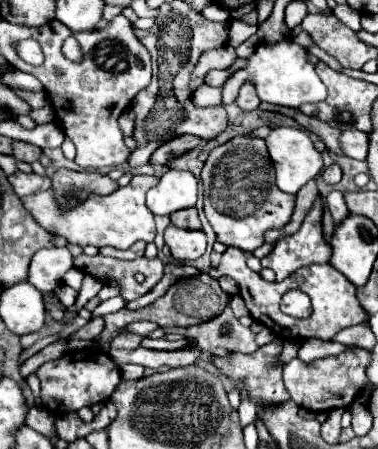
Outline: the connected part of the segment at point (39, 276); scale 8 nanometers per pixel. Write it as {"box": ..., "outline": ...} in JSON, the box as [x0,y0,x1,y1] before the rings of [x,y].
{"box":[28,246,74,292],"outline":[[[50,246],[42,248],[34,254],[30,272],[28,272],[28,282],[36,286],[40,292],[52,292],[56,286],[62,284],[62,276],[74,266],[72,252],[64,246]]]}

